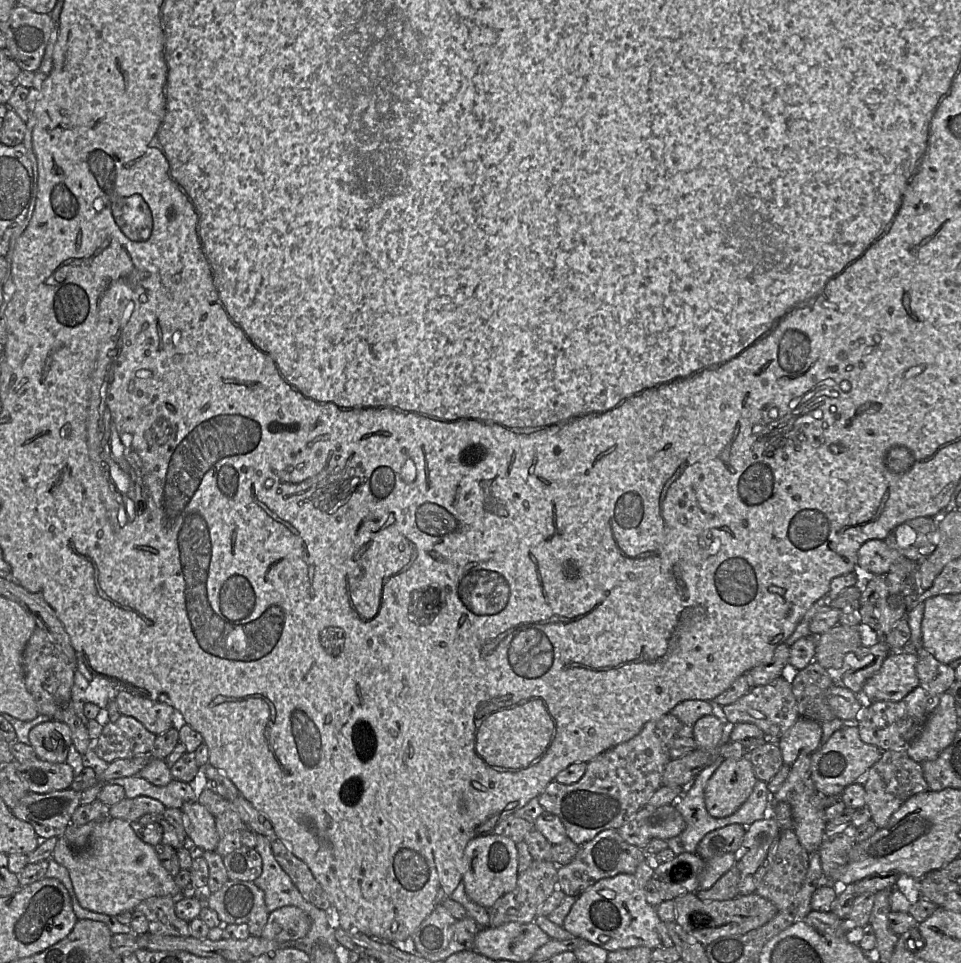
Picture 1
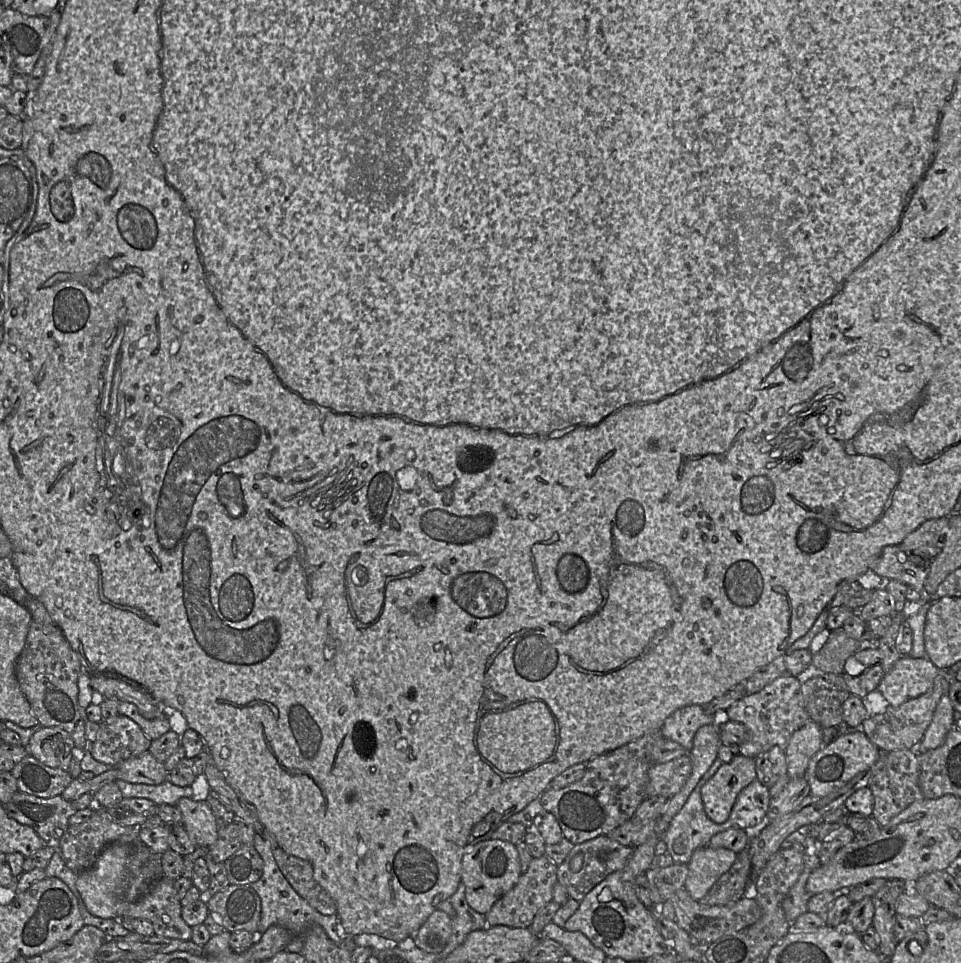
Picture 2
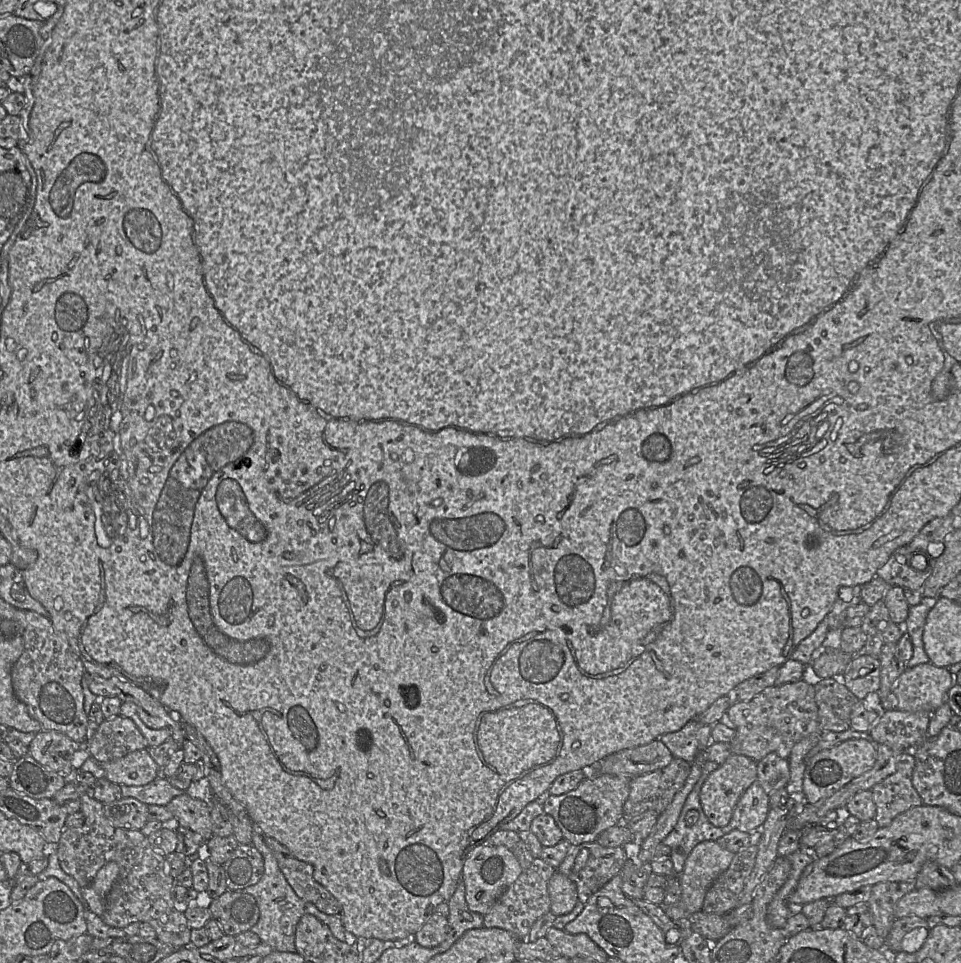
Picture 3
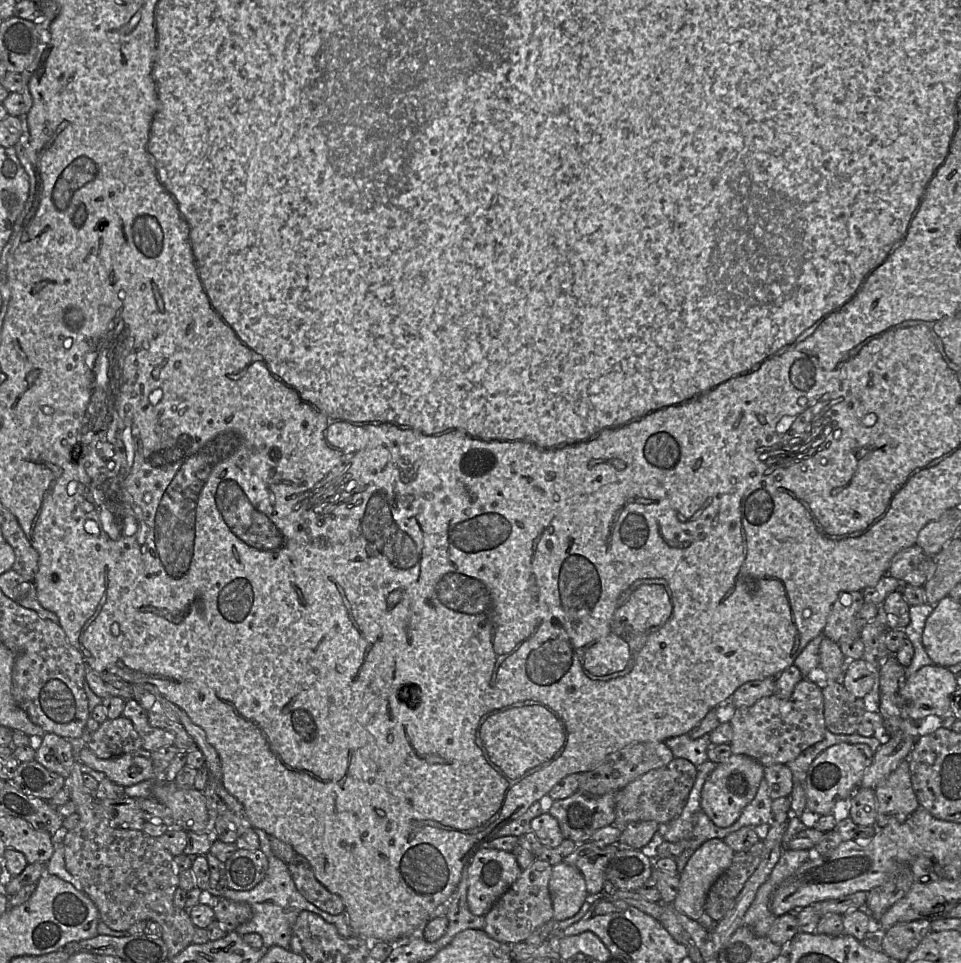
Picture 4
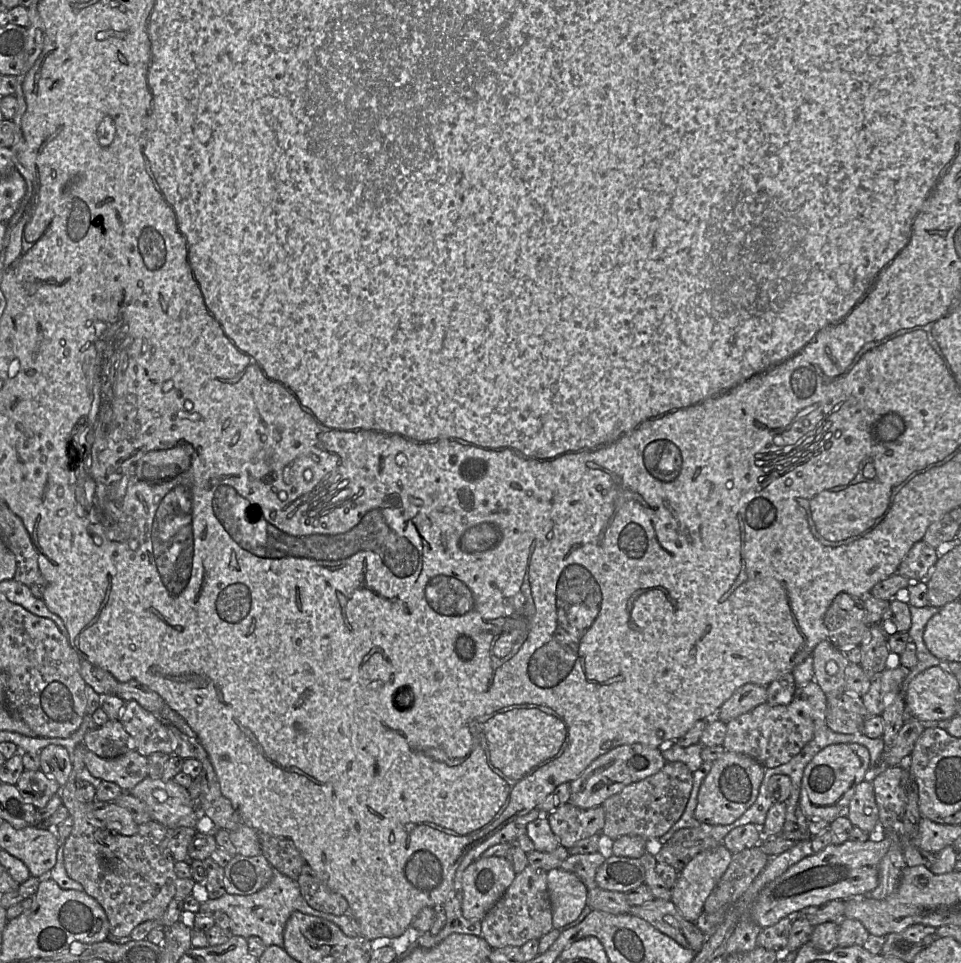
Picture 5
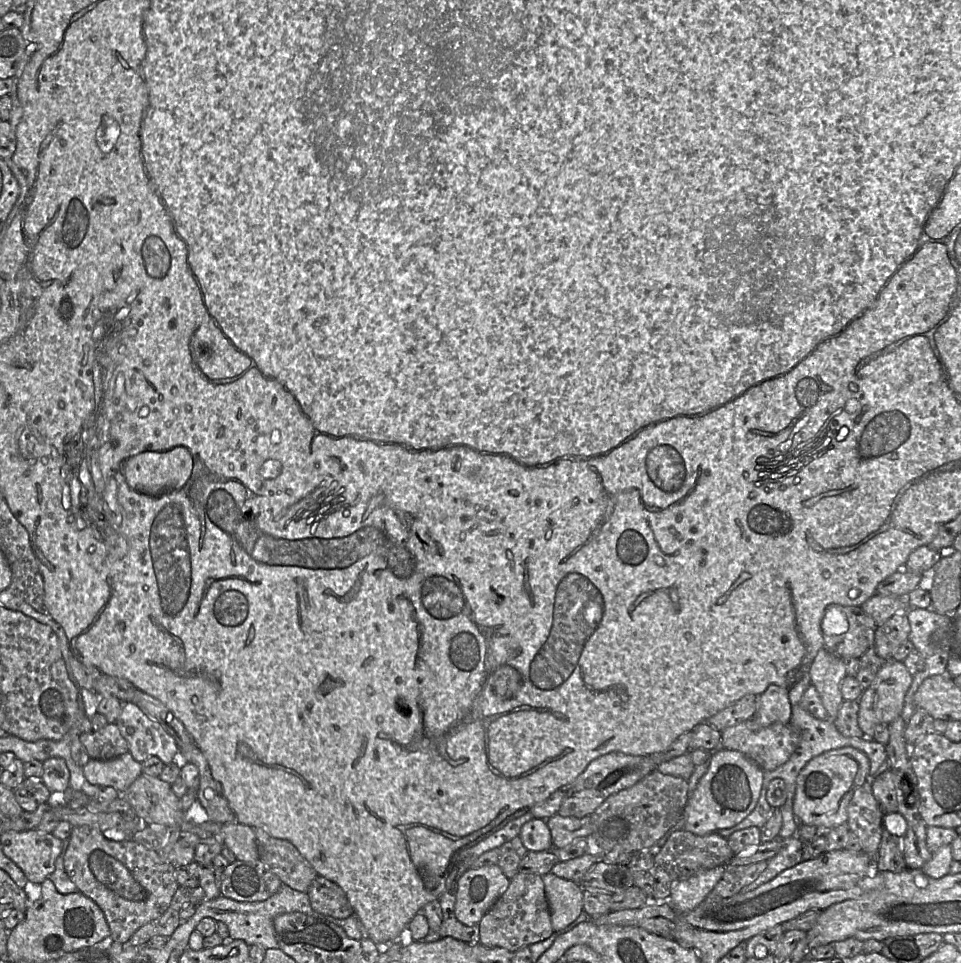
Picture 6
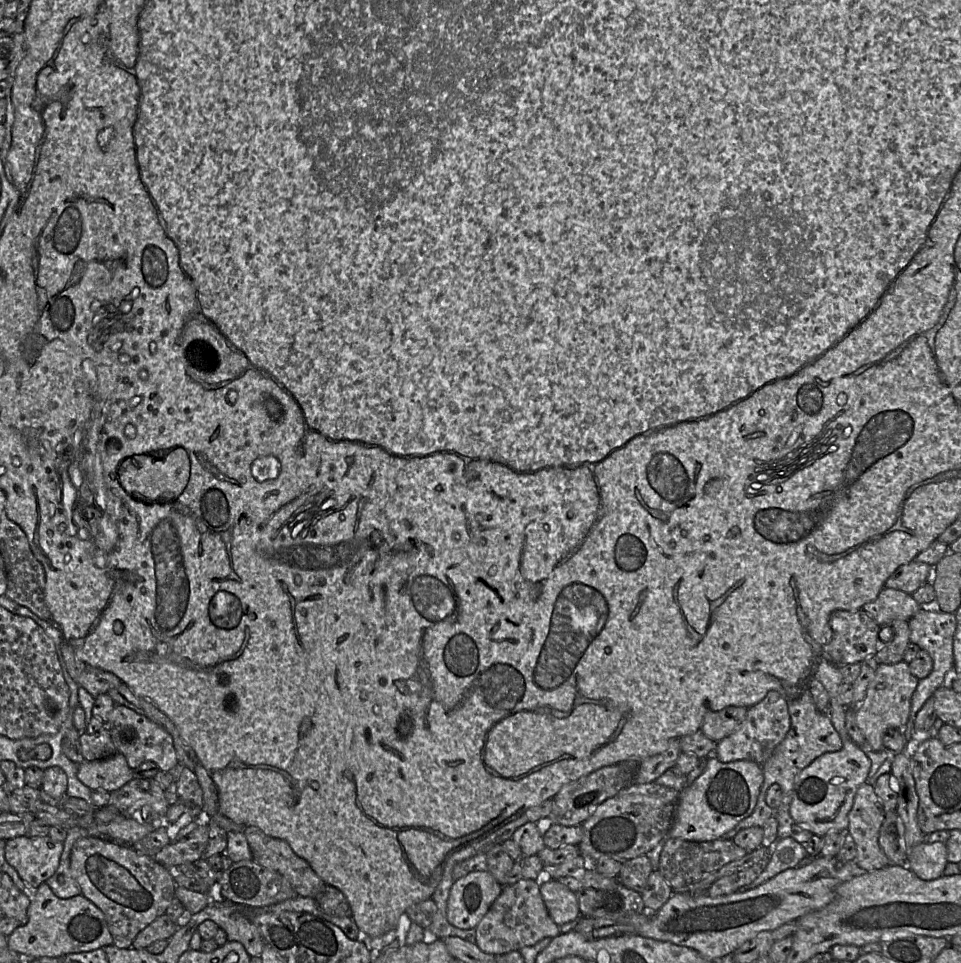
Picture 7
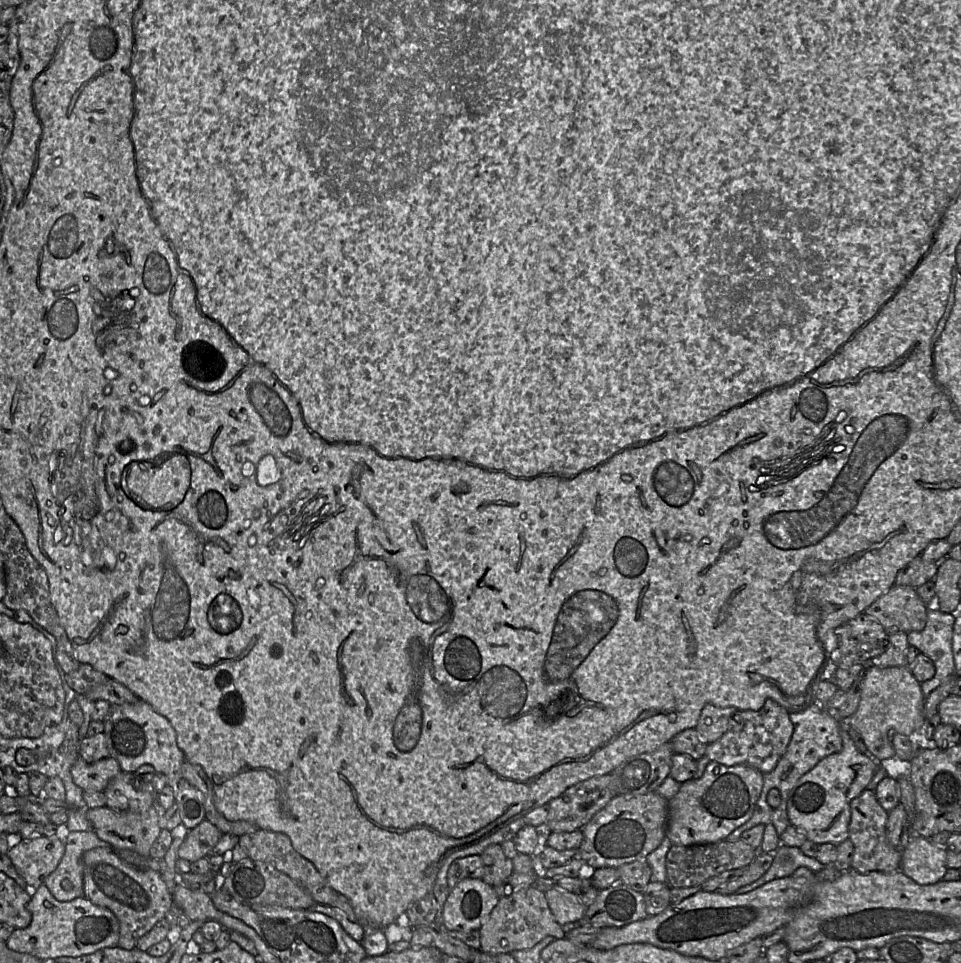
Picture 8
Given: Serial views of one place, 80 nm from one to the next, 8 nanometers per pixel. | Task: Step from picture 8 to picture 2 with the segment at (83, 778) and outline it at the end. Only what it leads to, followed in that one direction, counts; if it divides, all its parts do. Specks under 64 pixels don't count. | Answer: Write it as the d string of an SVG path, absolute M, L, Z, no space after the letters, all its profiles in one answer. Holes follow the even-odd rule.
M149 751L131 757L115 766L118 779L131 783L158 785L167 779L168 771Z

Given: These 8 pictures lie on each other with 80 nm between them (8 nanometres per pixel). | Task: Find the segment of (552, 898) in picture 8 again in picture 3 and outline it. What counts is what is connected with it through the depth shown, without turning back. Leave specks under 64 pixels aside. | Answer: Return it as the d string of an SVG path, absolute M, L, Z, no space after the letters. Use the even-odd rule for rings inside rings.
M558 870L548 882L550 911L557 917L570 913L578 903L576 884Z

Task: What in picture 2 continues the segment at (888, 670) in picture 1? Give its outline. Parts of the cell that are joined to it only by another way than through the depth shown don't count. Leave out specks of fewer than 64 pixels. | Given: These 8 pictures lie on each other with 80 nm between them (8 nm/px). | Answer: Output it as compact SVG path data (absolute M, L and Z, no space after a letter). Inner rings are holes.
M901 656L893 667L884 673L877 690L882 693L889 705L899 706L926 693L934 683L939 669L927 658Z

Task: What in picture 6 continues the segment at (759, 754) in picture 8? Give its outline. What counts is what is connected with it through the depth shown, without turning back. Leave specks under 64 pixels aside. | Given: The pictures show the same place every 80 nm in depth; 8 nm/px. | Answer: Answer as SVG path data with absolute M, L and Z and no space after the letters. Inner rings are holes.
M769 685L757 698L757 709L751 718L761 727L773 723L790 723L791 703L789 688L779 685Z

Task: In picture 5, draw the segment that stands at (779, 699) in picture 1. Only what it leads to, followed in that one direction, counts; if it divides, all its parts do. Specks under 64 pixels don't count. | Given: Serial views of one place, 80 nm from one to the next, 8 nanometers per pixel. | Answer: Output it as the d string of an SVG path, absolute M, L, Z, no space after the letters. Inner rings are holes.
M815 681L796 688L788 705L770 705L767 702L756 706L727 723L723 742L726 751L753 758L765 769L786 764L812 740L816 725L826 720L827 697Z

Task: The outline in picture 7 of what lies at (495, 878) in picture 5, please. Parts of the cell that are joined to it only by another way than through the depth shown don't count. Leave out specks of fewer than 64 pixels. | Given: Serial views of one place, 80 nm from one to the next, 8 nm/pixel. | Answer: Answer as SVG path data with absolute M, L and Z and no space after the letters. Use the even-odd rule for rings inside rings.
M489 871L471 872L459 878L448 897L448 922L460 929L475 929L502 890Z

